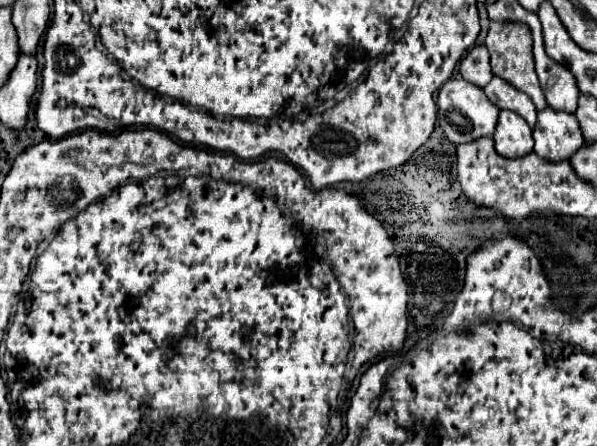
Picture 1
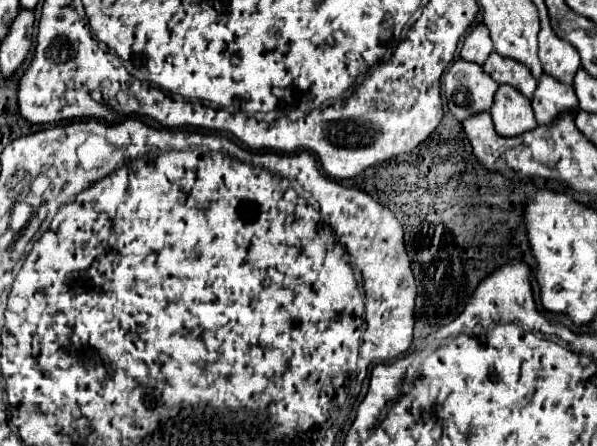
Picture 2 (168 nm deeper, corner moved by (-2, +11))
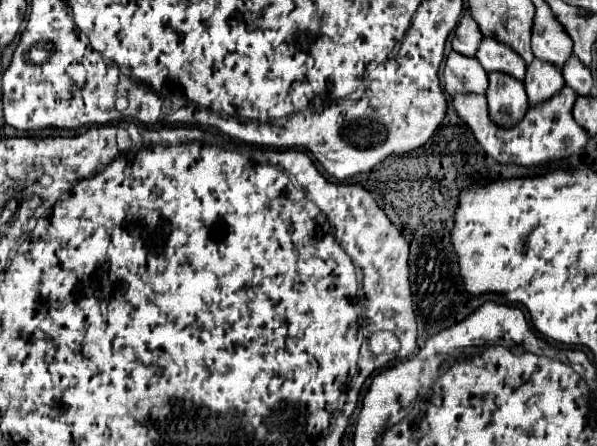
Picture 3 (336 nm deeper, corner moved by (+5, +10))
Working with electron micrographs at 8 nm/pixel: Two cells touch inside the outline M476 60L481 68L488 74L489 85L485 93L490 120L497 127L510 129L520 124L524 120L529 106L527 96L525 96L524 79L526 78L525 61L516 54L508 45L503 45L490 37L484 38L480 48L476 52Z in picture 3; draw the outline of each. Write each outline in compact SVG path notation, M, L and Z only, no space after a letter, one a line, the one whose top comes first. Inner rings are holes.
M490 37L484 38L480 48L476 52L476 60L486 74L493 72L505 73L505 76L513 77L513 80L524 82L526 78L525 61L516 54L508 45L503 45Z
M498 72L488 74L488 79L485 100L490 120L497 127L504 129L520 124L530 108L524 84Z

